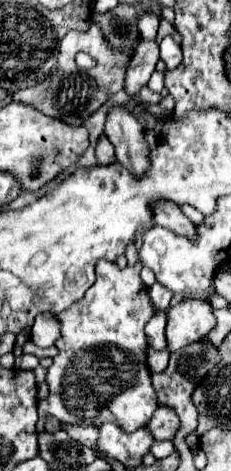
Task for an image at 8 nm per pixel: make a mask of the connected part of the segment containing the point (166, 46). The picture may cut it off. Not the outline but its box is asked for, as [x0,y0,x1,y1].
[161,36,181,70]

